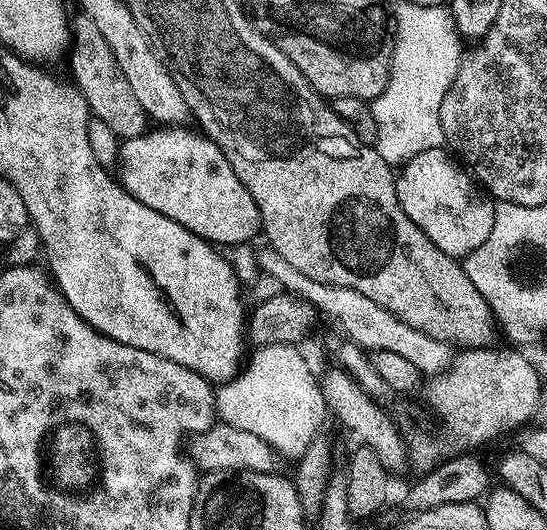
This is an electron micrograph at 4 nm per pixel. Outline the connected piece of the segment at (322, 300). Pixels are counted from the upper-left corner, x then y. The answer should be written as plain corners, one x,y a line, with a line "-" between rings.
268,246
262,248
262,252
257,256
258,266
275,283
282,284
285,287
282,289
286,293
307,301
312,308
317,309
322,317
330,316
345,331
344,335
354,344
358,344
360,348
364,348
366,352
370,354
375,352
403,354
403,358
407,358
407,362
411,362
411,366
415,366
422,374
441,372
445,367
448,369
454,363
454,349
445,341
431,338
427,334
415,330
415,326
407,326
407,322
403,322
395,314
383,310
383,306
371,302
371,298
363,298
363,294
359,294
355,290
315,282
315,278
307,278
307,274
299,274
299,270
295,270
295,266
288,264
274,248

